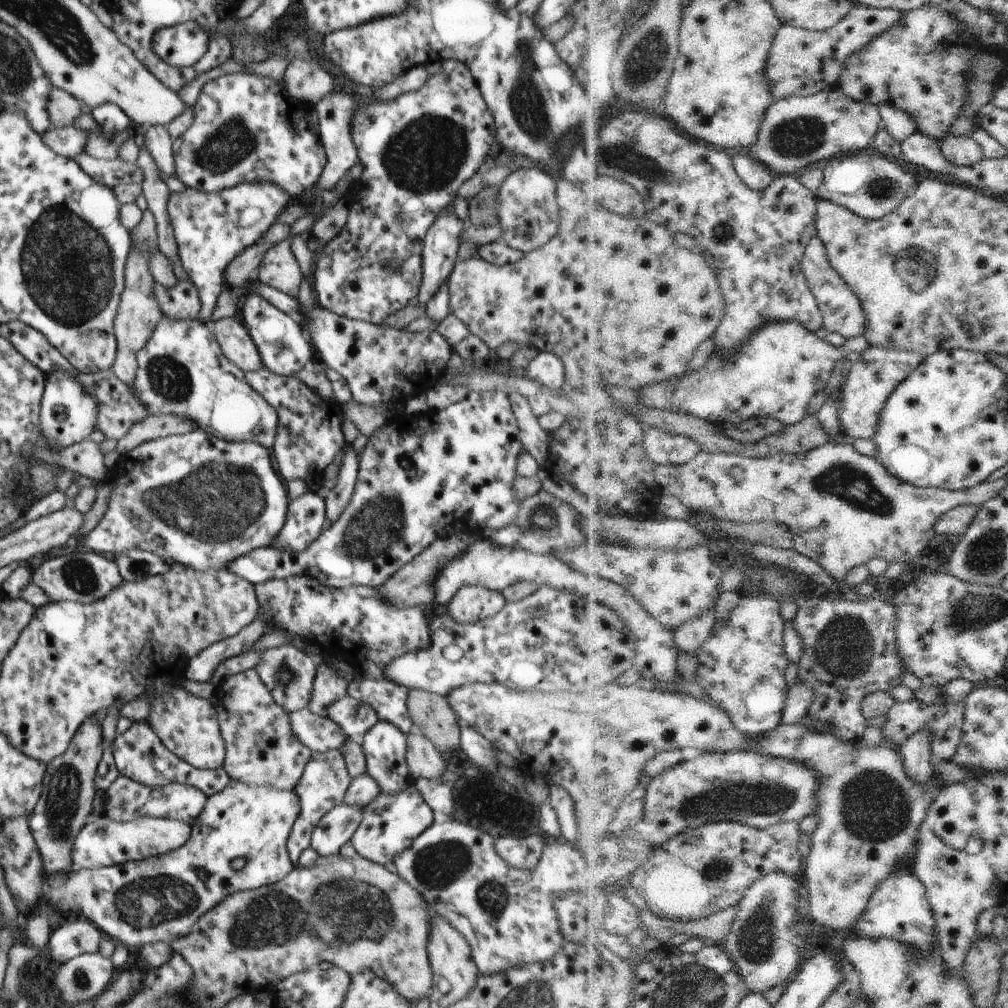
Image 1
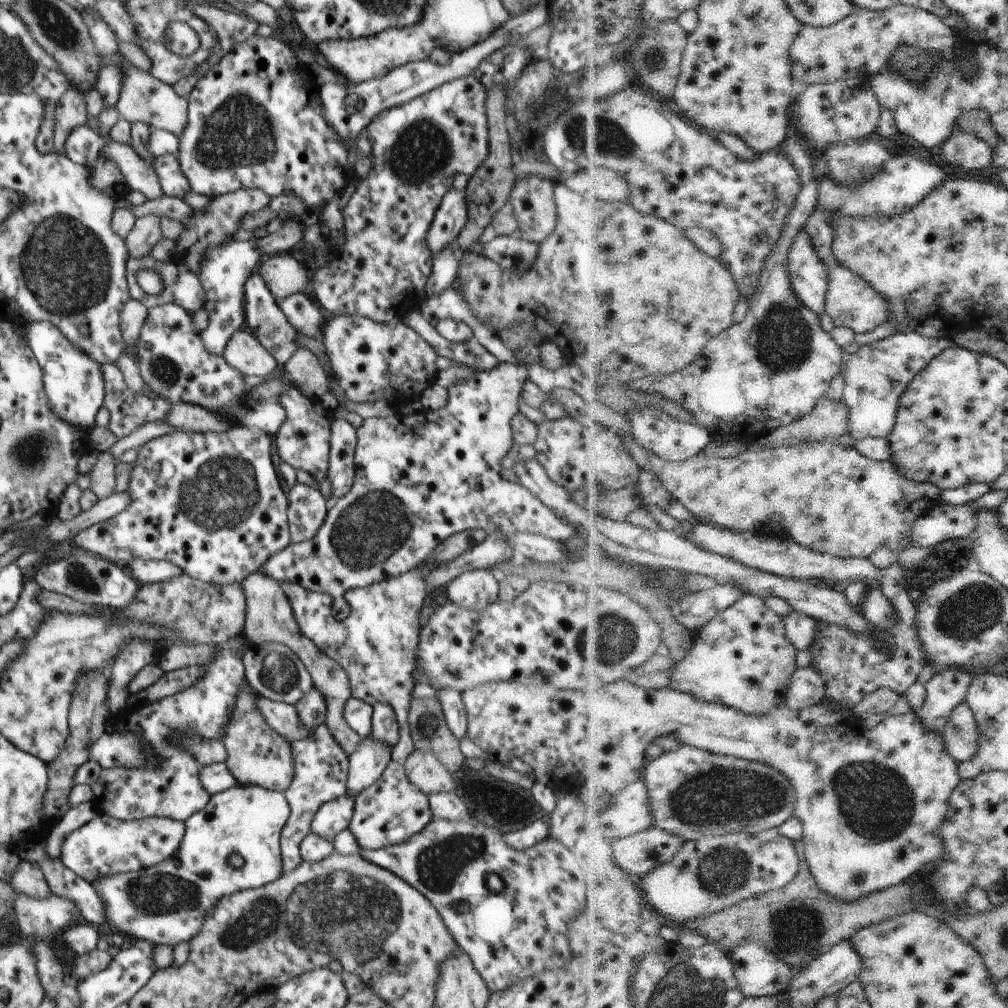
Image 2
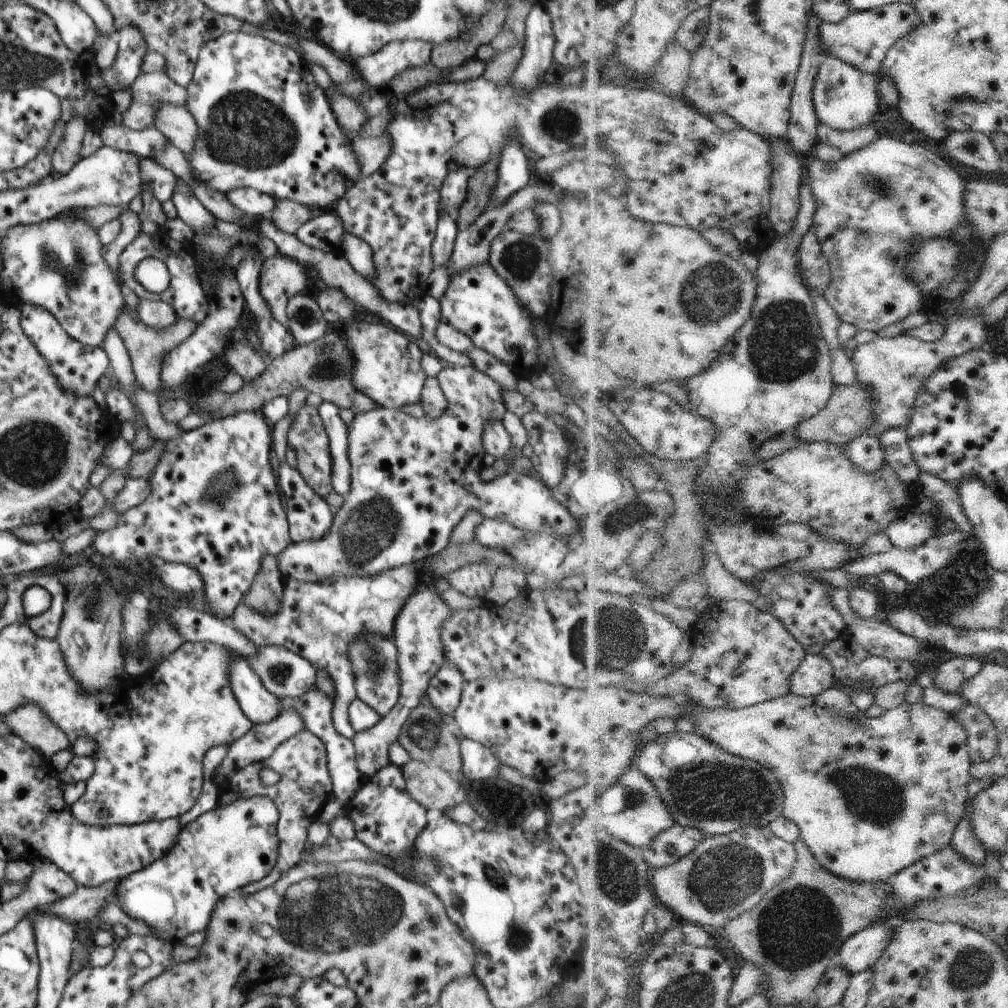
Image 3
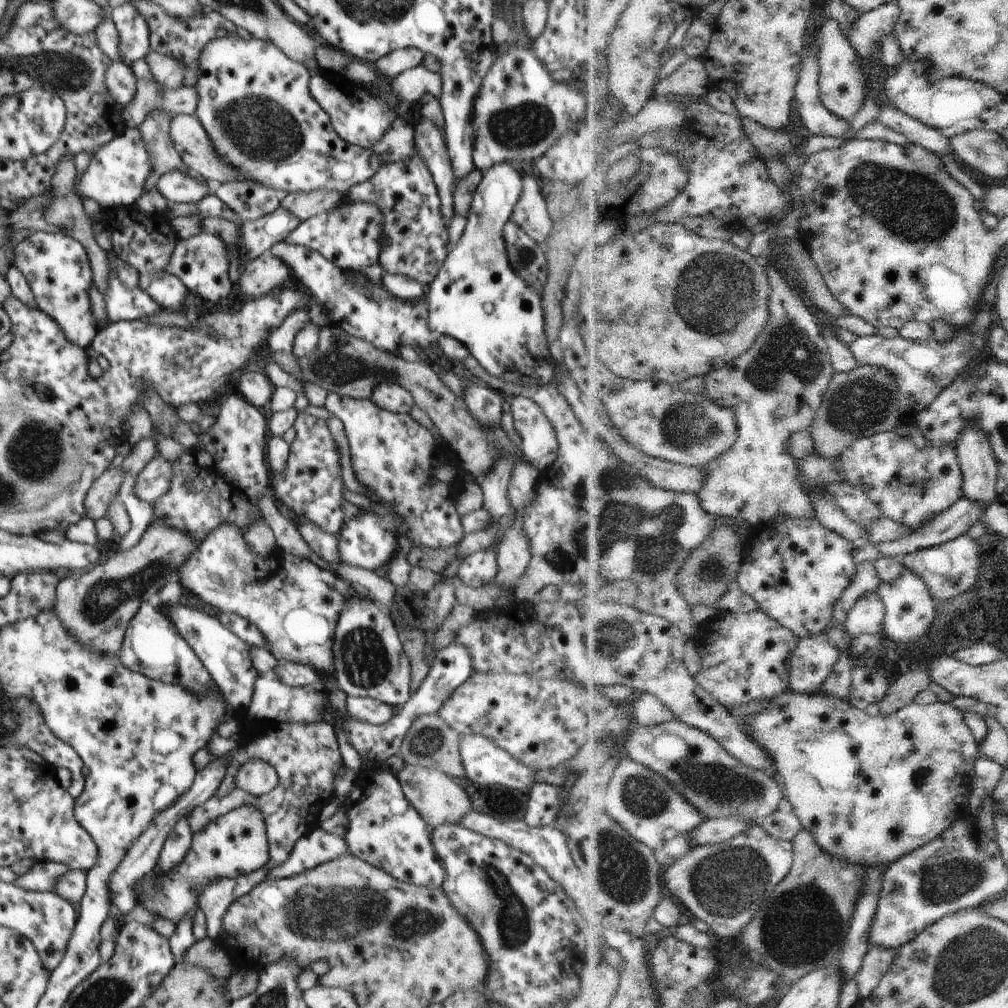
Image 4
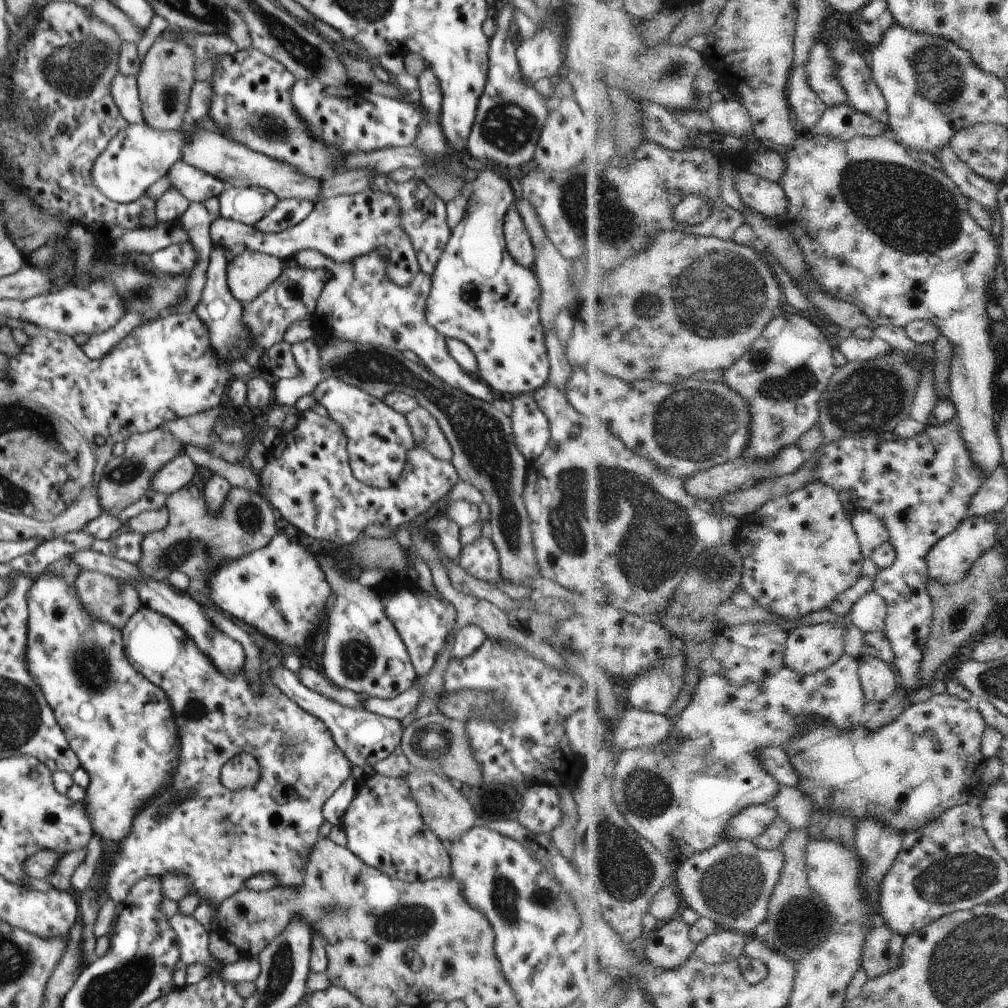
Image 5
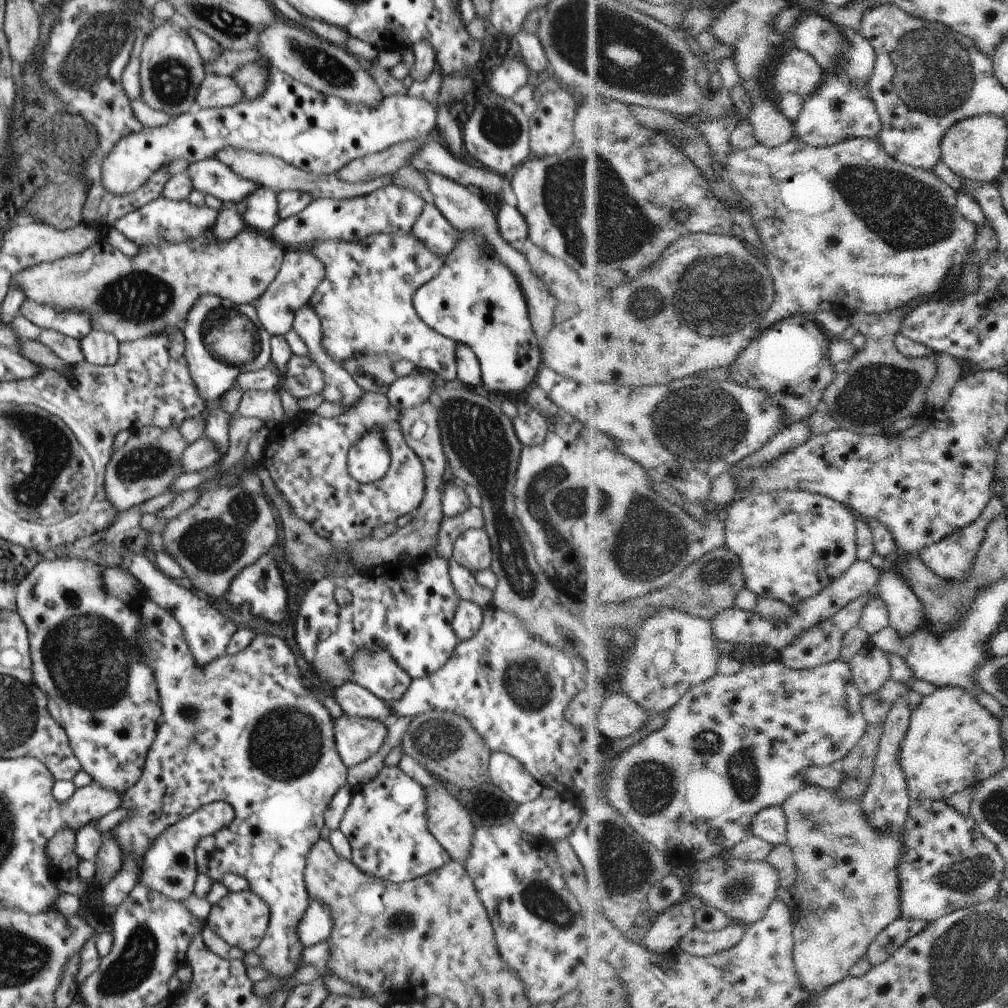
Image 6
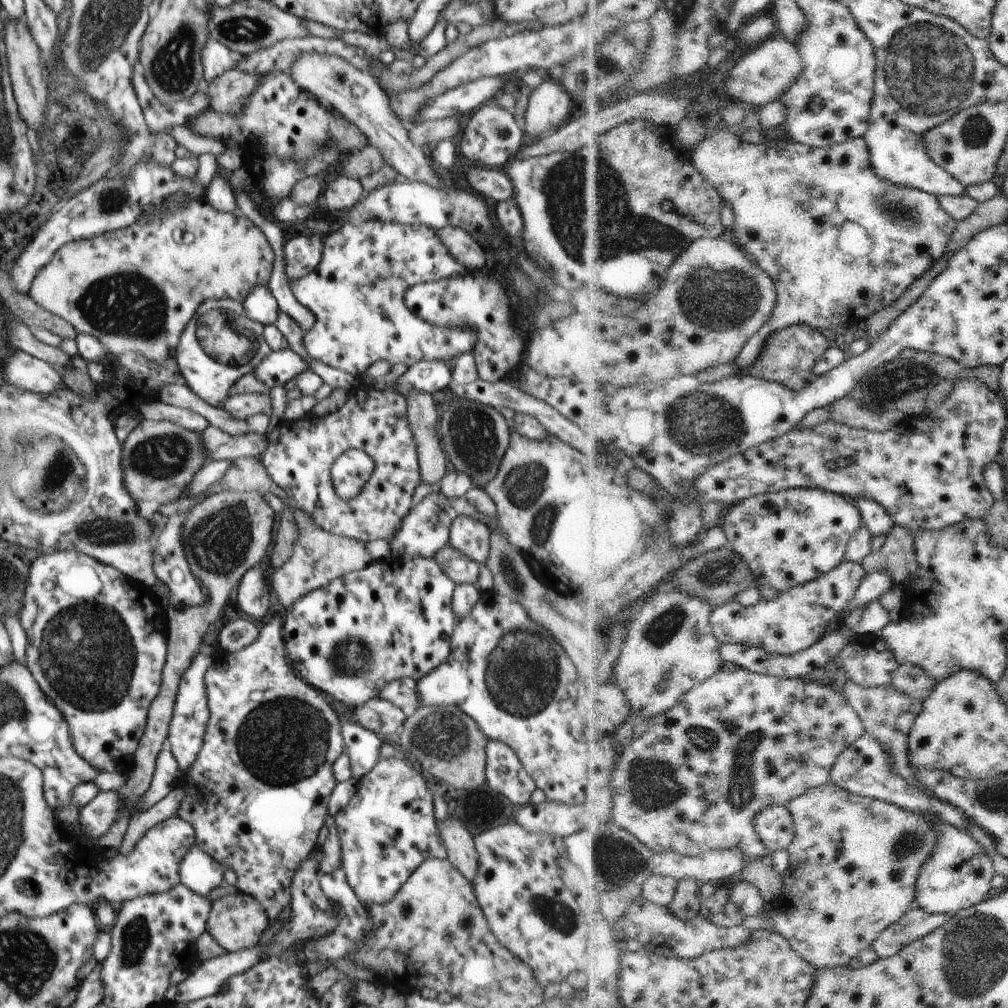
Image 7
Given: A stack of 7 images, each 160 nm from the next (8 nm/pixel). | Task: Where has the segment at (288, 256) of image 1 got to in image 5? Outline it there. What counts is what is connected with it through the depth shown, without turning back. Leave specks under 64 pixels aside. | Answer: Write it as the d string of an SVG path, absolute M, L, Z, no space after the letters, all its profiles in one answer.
M244 250L228 263L228 286L236 300L251 303L284 274L286 263L266 253Z

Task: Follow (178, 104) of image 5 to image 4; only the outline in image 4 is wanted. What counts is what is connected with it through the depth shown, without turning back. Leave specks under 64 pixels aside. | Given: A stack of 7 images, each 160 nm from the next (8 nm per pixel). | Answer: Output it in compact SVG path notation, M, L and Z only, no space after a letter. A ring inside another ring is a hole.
M150 50L145 59L152 76L163 89L178 88L183 84L185 68L174 57ZM152 113L138 128L151 162L151 173L145 182L144 193L154 189L160 177L167 172L180 171L187 175L192 172L174 148L169 133L171 118L172 116L163 113Z

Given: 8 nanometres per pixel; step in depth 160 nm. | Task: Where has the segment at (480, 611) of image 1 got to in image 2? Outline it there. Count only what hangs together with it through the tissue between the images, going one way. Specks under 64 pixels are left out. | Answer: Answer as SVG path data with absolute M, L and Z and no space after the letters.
M474 569L460 573L443 589L442 594L455 605L483 611L499 601L500 583L490 570Z

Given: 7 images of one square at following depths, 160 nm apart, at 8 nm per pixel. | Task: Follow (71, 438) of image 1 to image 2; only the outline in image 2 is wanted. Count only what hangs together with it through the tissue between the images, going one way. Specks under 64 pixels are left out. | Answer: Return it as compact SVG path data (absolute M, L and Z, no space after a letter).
M46 320L25 322L27 346L35 355L36 361L42 368L44 391L48 396L48 404L52 412L70 422L72 426L89 432L95 426L96 414L104 405L105 387L102 376L102 364L92 360L88 354L74 346L54 324Z

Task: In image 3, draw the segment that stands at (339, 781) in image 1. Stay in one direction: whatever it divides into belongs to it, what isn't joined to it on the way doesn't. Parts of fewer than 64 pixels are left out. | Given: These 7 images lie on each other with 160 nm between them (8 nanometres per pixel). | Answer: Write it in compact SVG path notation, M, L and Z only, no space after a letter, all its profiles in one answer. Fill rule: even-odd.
M307 730L280 744L269 758L250 764L243 771L237 771L228 778L230 791L219 798L220 806L232 804L235 800L252 798L252 796L266 796L274 802L280 816L276 832L279 844L276 865L263 880L246 884L238 894L248 896L248 894L266 889L274 884L282 874L286 874L290 868L300 863L300 856L306 846L309 826L318 819L322 808L333 798L330 778L326 748L318 736ZM263 767L274 770L281 777L276 785L265 787L260 784L259 773Z

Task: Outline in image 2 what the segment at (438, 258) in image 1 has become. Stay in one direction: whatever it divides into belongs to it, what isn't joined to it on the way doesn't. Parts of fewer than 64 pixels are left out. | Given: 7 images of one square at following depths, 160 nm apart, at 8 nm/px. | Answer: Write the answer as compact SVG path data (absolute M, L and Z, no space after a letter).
M450 188L436 210L426 242L432 255L442 252L450 242L458 239L458 234L468 220L467 201L463 192Z

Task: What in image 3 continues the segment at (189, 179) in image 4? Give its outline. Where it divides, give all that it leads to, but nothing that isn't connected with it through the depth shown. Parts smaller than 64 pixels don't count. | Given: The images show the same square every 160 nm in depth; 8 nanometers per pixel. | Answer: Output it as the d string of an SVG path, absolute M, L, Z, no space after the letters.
M148 158L139 160L139 171L144 183L142 192L148 188L162 204L171 200L178 179L173 172Z

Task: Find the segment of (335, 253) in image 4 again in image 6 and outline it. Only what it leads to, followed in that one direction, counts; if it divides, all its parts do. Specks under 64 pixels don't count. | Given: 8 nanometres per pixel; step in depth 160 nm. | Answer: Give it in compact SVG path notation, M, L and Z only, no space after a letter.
M396 185L382 186L370 195L348 198L348 200L334 200L332 198L314 199L298 214L280 219L272 228L269 235L280 242L285 249L301 249L311 240L354 241L362 240L371 233L411 233L418 216L424 210L424 200L411 189Z

